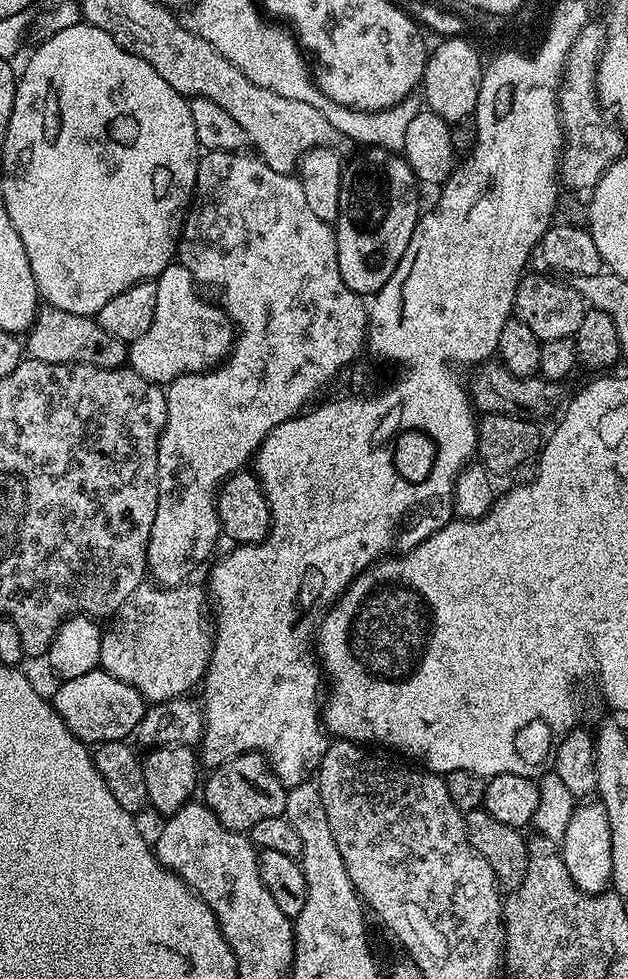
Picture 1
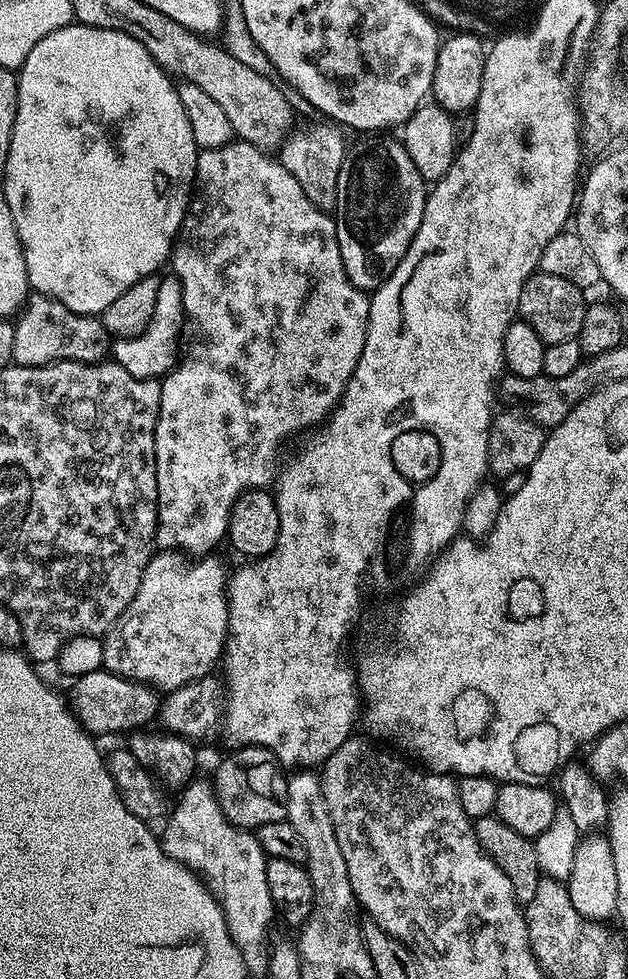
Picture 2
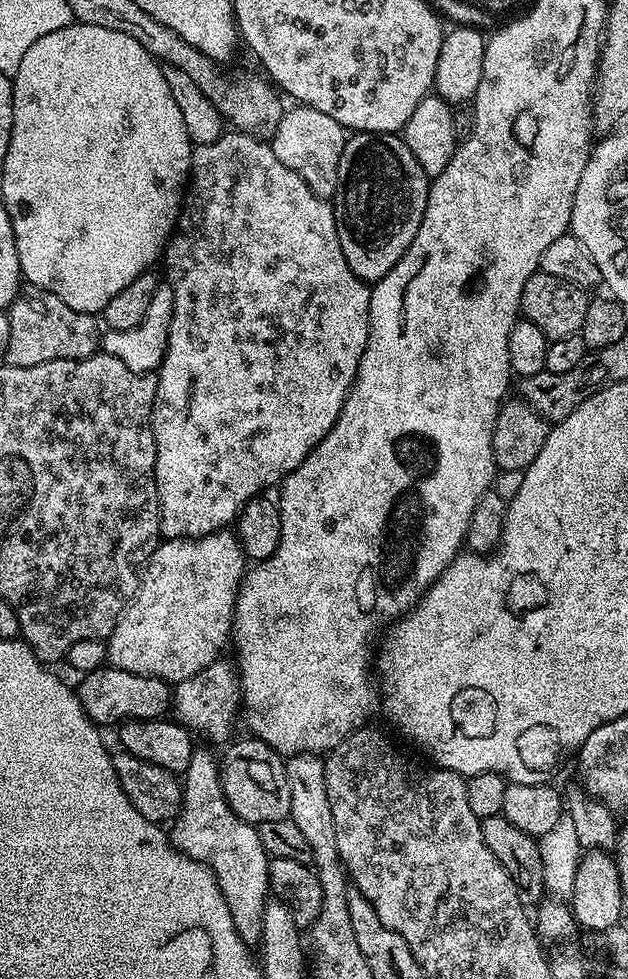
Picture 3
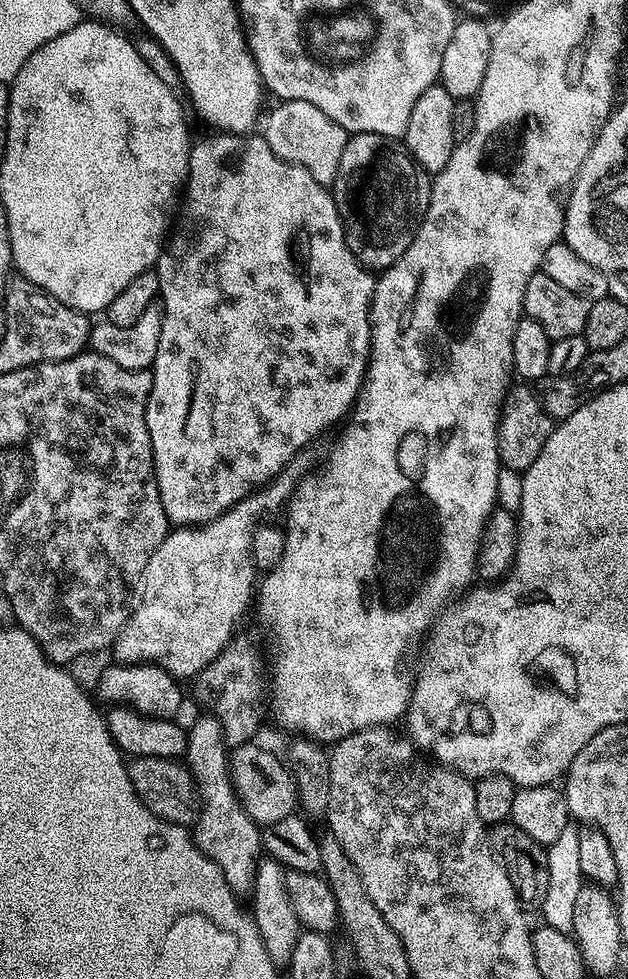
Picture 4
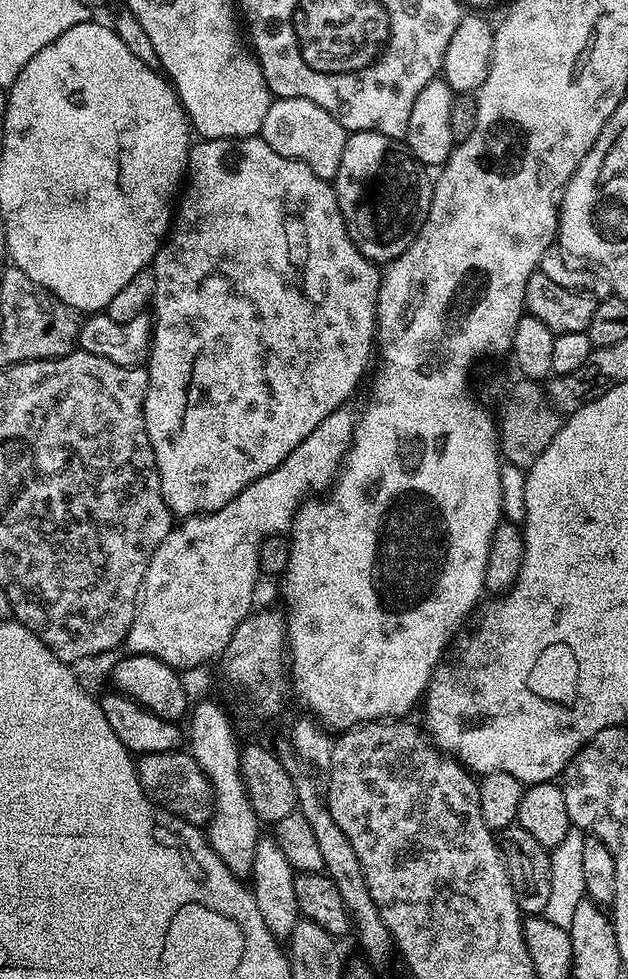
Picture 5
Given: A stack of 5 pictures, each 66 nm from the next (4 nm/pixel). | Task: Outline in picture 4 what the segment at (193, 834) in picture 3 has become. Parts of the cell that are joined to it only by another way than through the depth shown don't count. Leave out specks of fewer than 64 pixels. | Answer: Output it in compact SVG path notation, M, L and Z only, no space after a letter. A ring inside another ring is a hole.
M200 714L187 729L188 751L186 767L196 781L199 800L198 815L194 825L194 839L202 854L209 856L222 870L229 892L248 894L256 877L256 868L261 862L261 829L246 814L236 797L232 774L228 771L229 749L224 742L222 726L211 714Z

